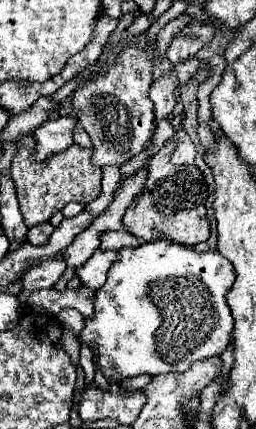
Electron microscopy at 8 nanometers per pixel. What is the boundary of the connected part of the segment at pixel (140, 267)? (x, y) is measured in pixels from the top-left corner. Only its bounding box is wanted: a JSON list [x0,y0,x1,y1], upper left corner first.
[79,239,233,381]

